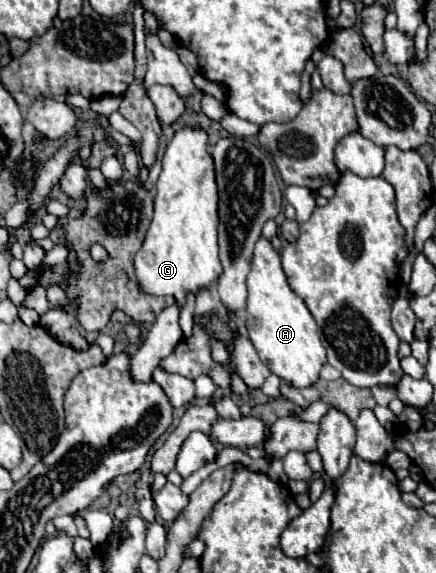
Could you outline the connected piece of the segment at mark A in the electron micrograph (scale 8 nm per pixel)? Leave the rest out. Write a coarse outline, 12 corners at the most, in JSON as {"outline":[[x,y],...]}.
{"outline":[[258,239],[246,329],[264,365],[296,389],[326,363],[316,321],[280,255]]}

